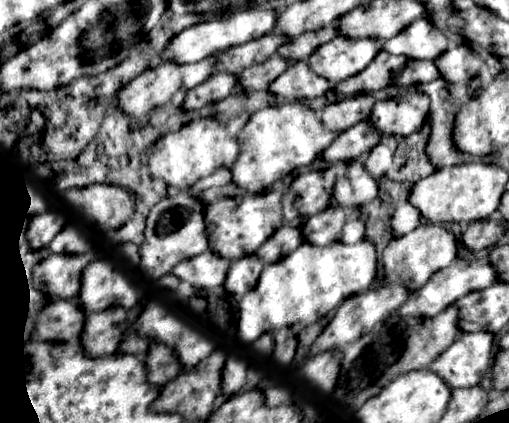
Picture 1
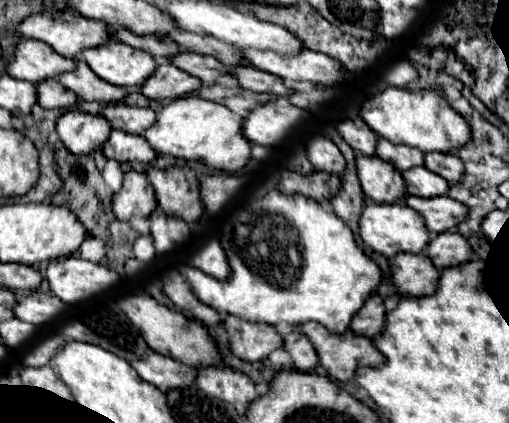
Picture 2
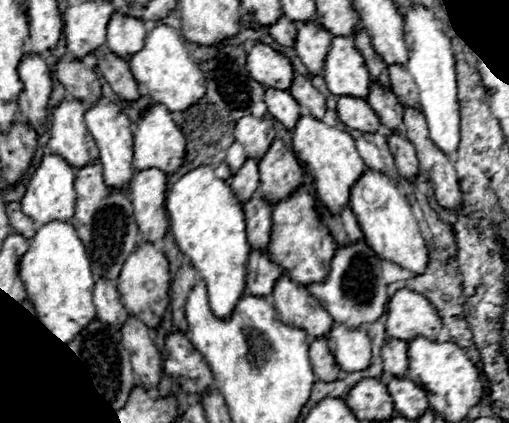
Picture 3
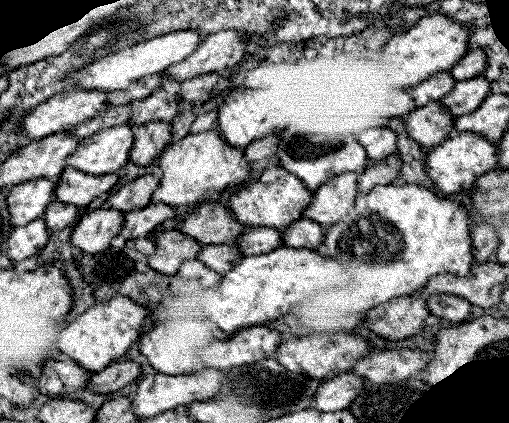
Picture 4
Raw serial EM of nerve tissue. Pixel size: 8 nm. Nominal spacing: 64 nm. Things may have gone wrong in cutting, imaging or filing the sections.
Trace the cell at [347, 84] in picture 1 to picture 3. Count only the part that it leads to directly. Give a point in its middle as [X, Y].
[313, 42]

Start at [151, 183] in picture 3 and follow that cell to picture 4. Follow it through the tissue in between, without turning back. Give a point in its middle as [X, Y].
[250, 346]

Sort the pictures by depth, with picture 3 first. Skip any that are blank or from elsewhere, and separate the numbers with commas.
3, 4, 2, 1

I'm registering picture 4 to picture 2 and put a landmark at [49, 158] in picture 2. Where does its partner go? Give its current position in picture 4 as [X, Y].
[82, 270]

